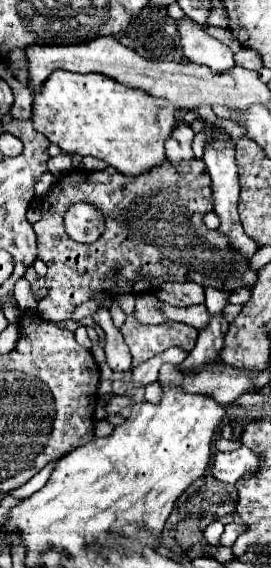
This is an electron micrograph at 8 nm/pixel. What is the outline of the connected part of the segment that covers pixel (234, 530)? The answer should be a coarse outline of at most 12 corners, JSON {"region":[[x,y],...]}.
{"region":[[239,524],[225,526],[221,536],[223,546],[233,546],[237,536],[245,532]]}

